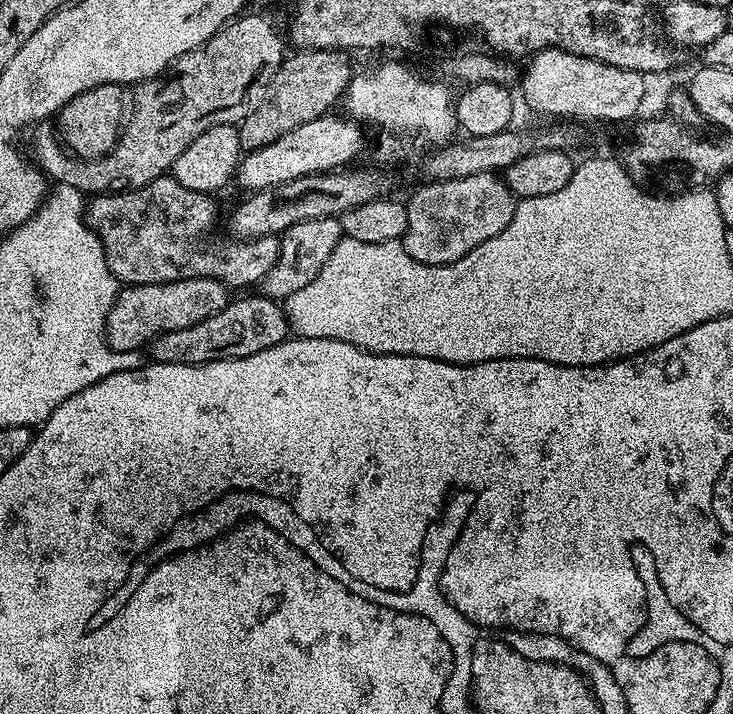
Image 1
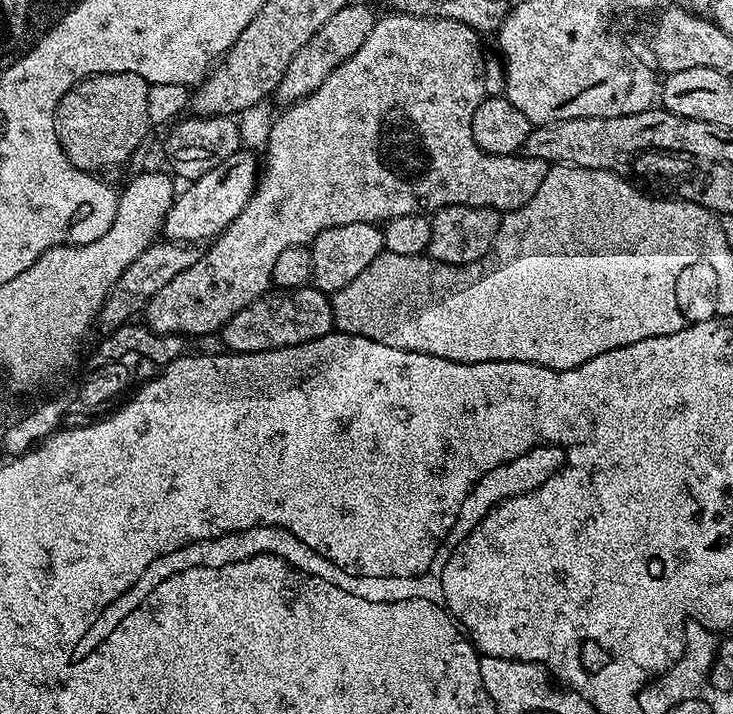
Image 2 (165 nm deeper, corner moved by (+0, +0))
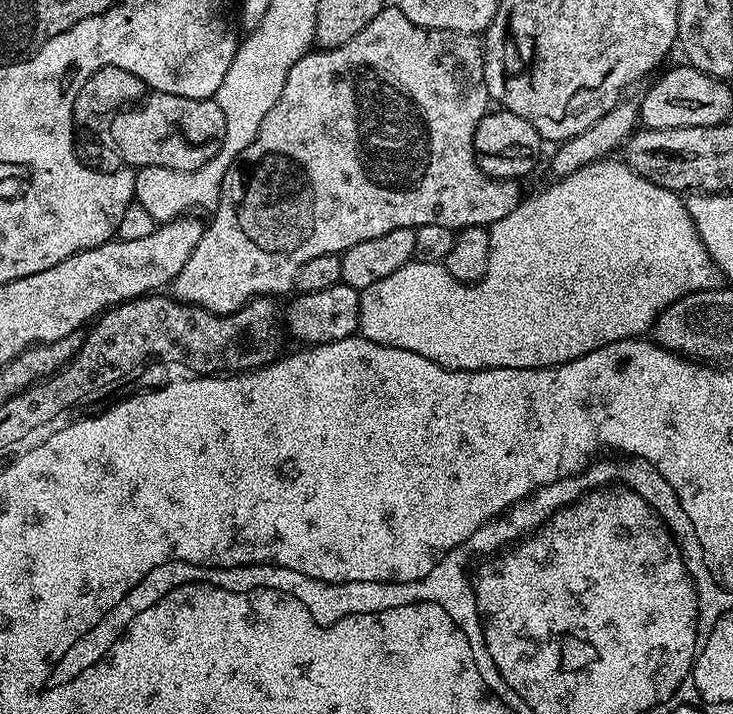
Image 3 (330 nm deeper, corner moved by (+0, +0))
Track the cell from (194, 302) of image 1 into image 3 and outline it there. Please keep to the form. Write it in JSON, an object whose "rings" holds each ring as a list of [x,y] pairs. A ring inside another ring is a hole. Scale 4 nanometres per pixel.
{"rings":[[[395,6],[384,8],[363,30],[358,30],[350,42],[337,48],[309,50],[294,66],[290,66],[290,74],[286,74],[286,86],[282,86],[282,94],[278,102],[274,102],[270,114],[262,118],[262,126],[258,126],[258,134],[246,150],[226,170],[226,178],[222,178],[220,201],[215,212],[204,224],[202,238],[198,238],[198,246],[194,246],[194,254],[186,258],[186,266],[178,270],[172,279],[170,292],[175,299],[184,304],[193,304],[225,316],[237,312],[240,307],[258,296],[280,298],[283,292],[291,293],[296,287],[298,270],[310,262],[310,258],[318,258],[322,254],[343,254],[350,246],[358,246],[358,242],[370,242],[370,238],[382,238],[382,234],[390,234],[390,230],[399,228],[422,227],[423,224],[446,226],[453,230],[461,228],[483,228],[498,222],[498,218],[506,218],[510,210],[520,205],[522,193],[520,184],[514,180],[496,180],[480,169],[474,150],[474,130],[478,130],[478,122],[489,111],[490,97],[486,78],[484,77],[484,45],[481,37],[466,32],[451,32],[437,28],[414,26],[406,14]]]}

